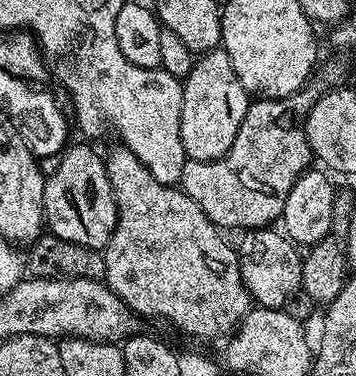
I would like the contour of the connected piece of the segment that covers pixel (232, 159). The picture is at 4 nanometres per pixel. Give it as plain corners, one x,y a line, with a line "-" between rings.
304,86
284,100
259,98
248,103
241,130
237,130
237,138
233,138
233,146
229,146
226,156
219,160
187,161
179,179
181,190
201,206
216,228
266,229
282,217
293,182
313,164
303,121
321,92
311,87

